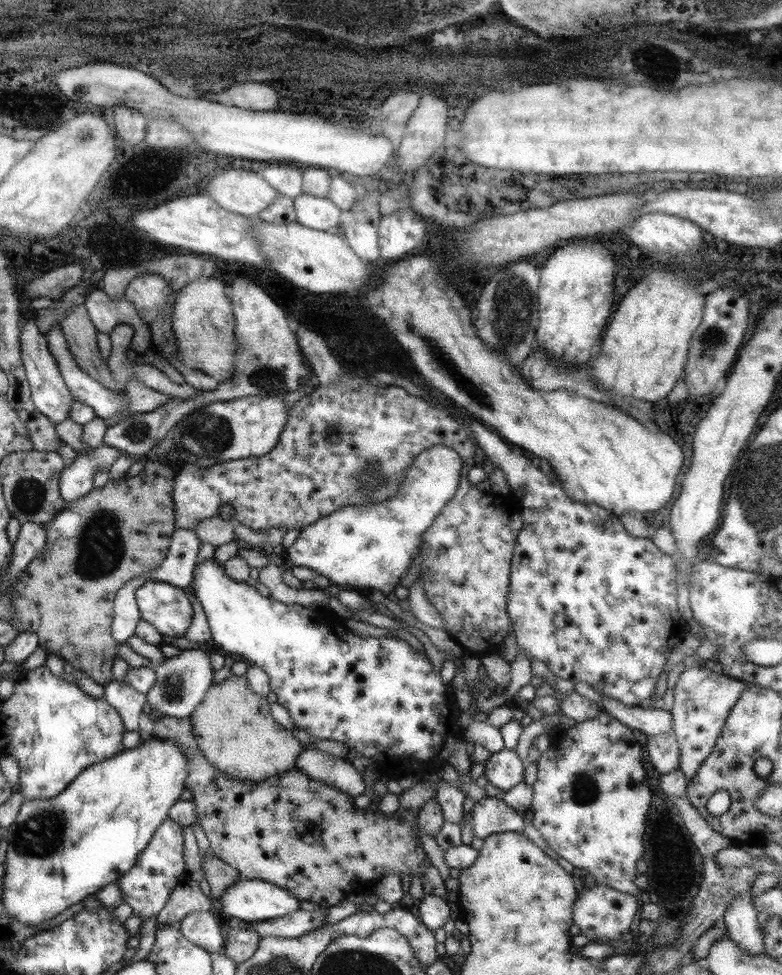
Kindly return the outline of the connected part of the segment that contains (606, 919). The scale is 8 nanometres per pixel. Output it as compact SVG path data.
M596 884L592 888L584 885L583 890L578 890L576 893L578 898L574 900L574 906L572 906L572 924L576 924L580 934L587 936L592 943L611 944L611 940L615 938L624 938L624 933L632 926L633 918L642 905L636 895L608 888L604 884Z

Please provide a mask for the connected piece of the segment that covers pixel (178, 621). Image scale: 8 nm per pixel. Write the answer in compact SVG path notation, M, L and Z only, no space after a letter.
M147 581L135 593L141 620L156 627L163 637L182 637L193 620L187 592L166 582Z

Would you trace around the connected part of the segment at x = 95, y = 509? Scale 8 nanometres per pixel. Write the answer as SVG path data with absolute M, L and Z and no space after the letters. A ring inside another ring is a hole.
M143 458L142 462L144 464L145 470L140 472L139 475L136 475L134 478L122 478L118 480L110 479L106 486L102 488L94 488L92 489L86 496L68 503L68 510L72 510L72 512L76 512L80 518L82 518L82 530L78 530L82 536L82 544L72 544L70 542L70 538L66 538L66 536L62 536L60 534L60 538L58 540L54 540L52 538L52 542L50 542L50 534L47 534L46 537L46 551L40 555L40 557L36 557L30 564L26 565L26 568L22 570L19 574L19 578L15 580L15 588L13 588L13 592L11 592L12 598L12 611L11 612L11 625L17 631L24 632L32 632L39 636L39 647L45 649L46 652L50 655L57 655L62 657L66 663L72 665L74 669L78 671L84 672L85 675L92 678L103 686L112 682L112 667L114 660L117 656L117 646L119 646L114 637L111 634L111 624L114 619L114 602L116 594L118 590L124 586L124 584L130 582L130 580L135 580L139 577L144 577L147 579L147 575L152 572L152 570L156 570L162 562L164 562L164 558L169 552L169 546L172 540L172 535L176 528L176 519L174 519L174 501L172 500L172 492L173 492L173 484L175 480L175 474L173 470L168 466L165 460L156 459L156 458Z

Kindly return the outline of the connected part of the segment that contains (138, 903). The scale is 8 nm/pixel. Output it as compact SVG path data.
M170 818L161 822L151 836L148 846L140 852L136 865L116 882L121 890L123 902L132 907L132 913L140 917L142 922L152 915L158 916L160 910L168 902L170 893L180 883L184 883L186 877L189 877L185 873L182 831L182 825Z

